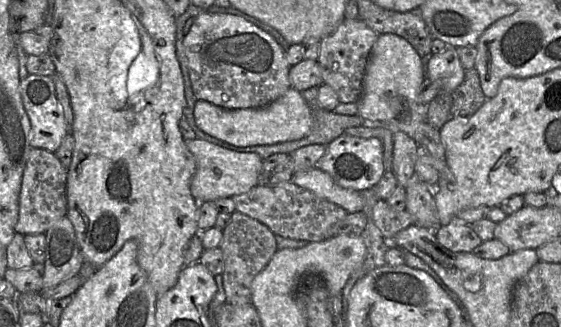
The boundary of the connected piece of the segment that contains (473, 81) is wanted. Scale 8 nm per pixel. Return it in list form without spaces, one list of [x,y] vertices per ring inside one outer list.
[[[465,70],[463,82],[452,93],[451,117],[472,116],[486,99],[477,70]]]

